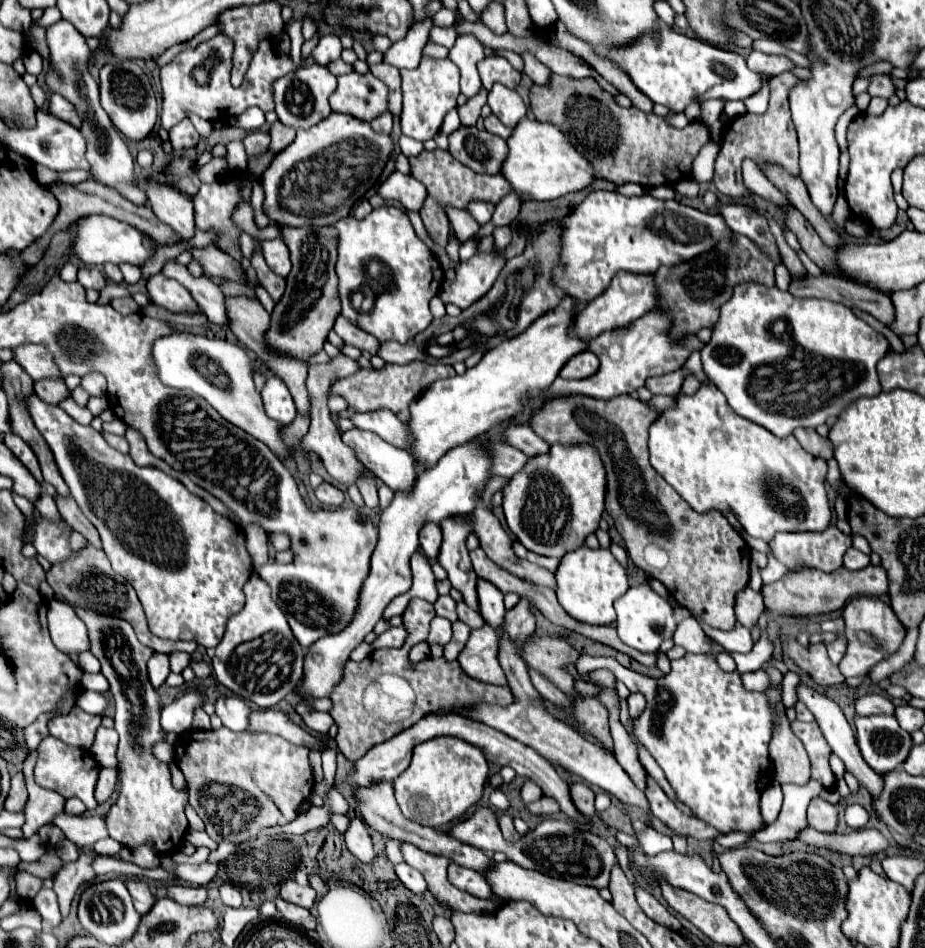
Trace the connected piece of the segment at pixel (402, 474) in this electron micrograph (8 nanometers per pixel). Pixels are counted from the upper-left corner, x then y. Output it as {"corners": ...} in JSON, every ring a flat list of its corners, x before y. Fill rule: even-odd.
{"corners":[[351,428,341,434,343,442,355,450,355,456,393,492,397,488,409,488,417,472,413,458,407,450,401,450,373,432]]}

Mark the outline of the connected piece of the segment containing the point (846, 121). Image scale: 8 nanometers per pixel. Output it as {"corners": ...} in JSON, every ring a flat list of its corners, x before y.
{"corners":[[852,106,851,108,848,108,839,118,836,126,835,126,835,137,837,140,837,143,839,145,839,148,841,148,841,152,845,152,848,147,847,143,847,127,850,124,850,122,855,118,855,116,858,116,860,114,860,111,856,106]]}

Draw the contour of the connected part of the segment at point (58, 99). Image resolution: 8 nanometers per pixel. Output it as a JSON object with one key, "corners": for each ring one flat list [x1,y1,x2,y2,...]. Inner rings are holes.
{"corners":[[51,94,49,96,49,114,57,116,57,118,61,118,65,122,69,122,75,128,81,126,81,118,77,116,75,108,67,100,63,100,63,96,59,96,59,94]]}

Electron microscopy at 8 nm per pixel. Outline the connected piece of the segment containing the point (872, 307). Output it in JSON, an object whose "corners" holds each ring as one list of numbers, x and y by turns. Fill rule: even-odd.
{"corners":[[807,274,799,280,793,280,789,286,789,292,793,292,793,296,801,296,801,298,811,298,811,296,825,298,825,300,845,304,849,308,859,308,887,326,893,324,893,320,895,320,895,308,893,308,889,294,875,292,869,286,855,284,845,278,835,278,835,276,827,276,827,274,823,274,823,276]]}

